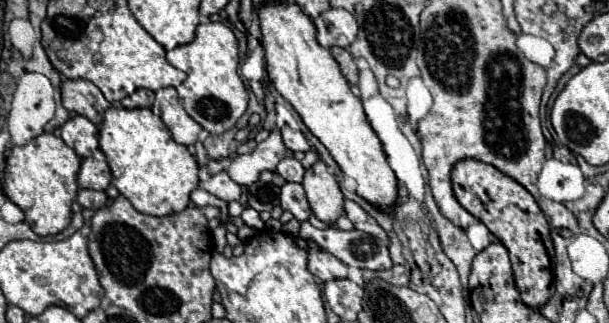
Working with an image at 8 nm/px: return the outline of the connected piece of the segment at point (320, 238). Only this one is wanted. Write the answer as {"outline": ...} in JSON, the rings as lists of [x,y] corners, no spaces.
{"outline":[[[301,223],[299,231],[301,239],[313,239],[319,243],[325,251],[335,255],[339,261],[343,261],[347,267],[359,267],[359,269],[389,269],[391,257],[387,251],[387,243],[351,229],[351,231],[337,231],[333,227],[329,229],[315,229],[311,223]]]}

